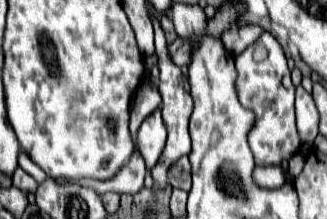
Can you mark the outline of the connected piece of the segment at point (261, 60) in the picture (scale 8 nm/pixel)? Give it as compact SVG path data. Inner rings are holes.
M261 33L261 37L253 45L249 45L243 53L235 57L235 67L239 73L237 77L239 101L245 107L253 109L257 115L257 123L249 133L249 145L255 155L255 161L257 165L279 165L287 161L301 145L295 129L295 109L293 109L295 87L291 83L283 49L273 39L273 35Z

